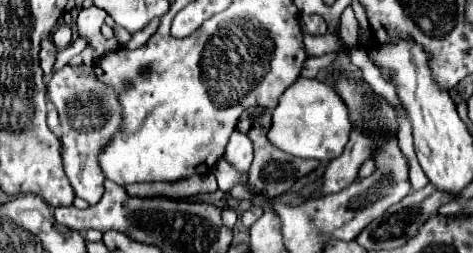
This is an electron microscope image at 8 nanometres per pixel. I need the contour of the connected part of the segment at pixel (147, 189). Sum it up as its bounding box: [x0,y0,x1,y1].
[123,172,217,198]

